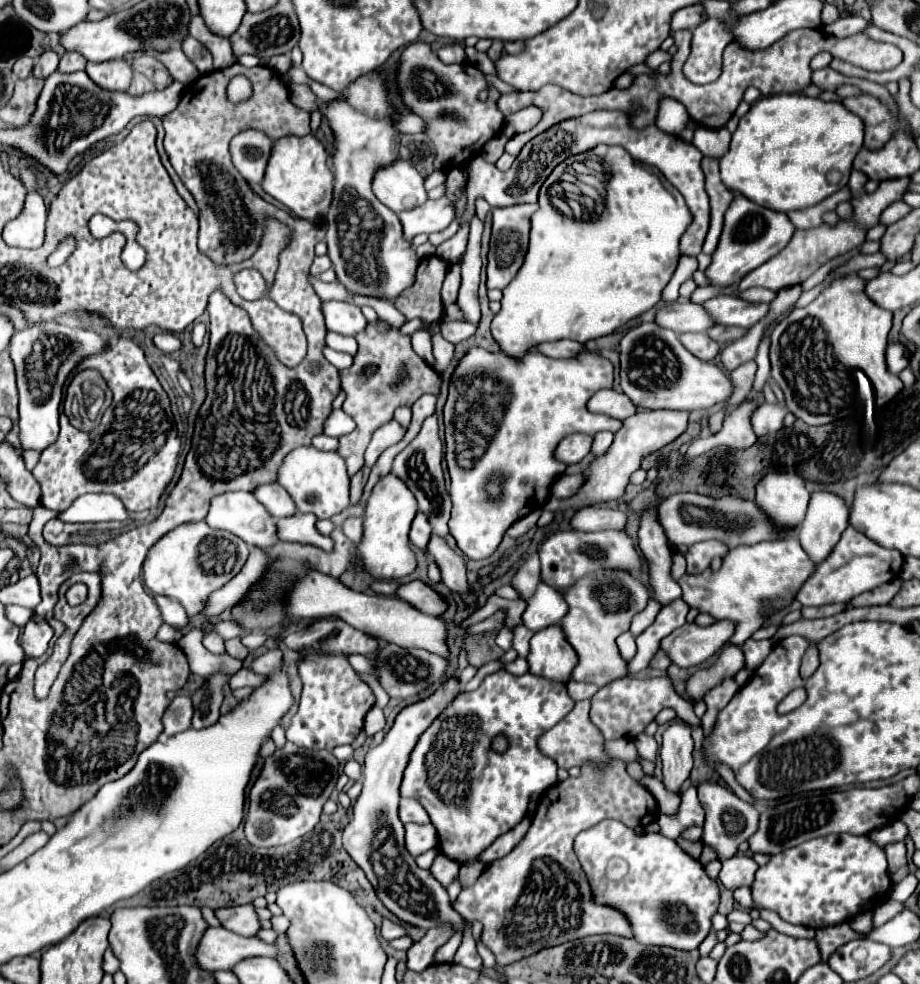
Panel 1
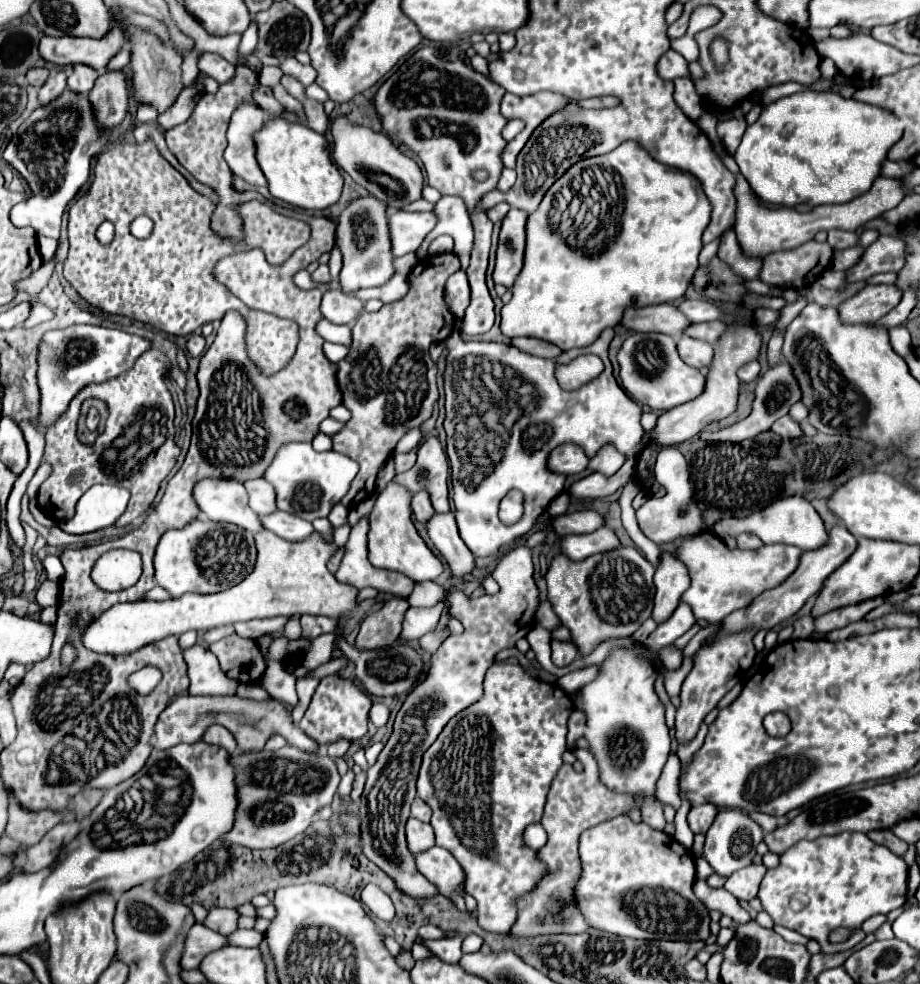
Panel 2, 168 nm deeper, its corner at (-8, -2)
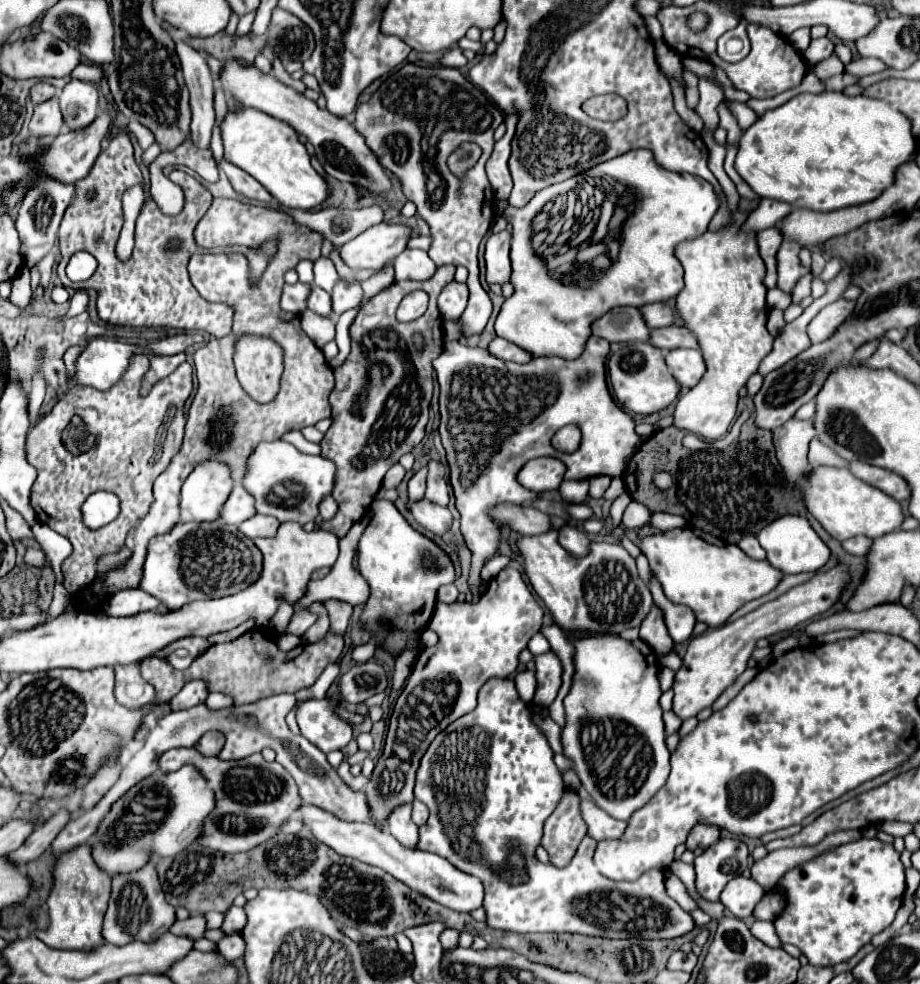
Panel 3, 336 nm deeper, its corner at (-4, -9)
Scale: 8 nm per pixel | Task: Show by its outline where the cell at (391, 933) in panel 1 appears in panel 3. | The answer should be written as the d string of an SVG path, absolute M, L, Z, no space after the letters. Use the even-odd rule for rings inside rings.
M446 929L444 933L442 933L442 947L444 949L454 949L454 947L458 947L458 937L460 937L460 933L456 931L456 929Z

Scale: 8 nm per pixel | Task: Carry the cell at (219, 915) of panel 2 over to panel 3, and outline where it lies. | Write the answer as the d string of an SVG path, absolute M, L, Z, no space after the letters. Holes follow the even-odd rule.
M188 917L188 919L184 919L184 921L176 921L176 923L170 927L170 933L172 933L172 935L188 937L188 939L192 939L192 941L200 939L204 931L206 931L206 919L204 919L204 917Z

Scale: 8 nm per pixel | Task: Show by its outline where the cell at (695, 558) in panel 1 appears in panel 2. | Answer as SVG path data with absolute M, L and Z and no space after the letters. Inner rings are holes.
M740 534L740 536L736 538L736 546L742 548L742 550L760 548L760 546L762 546L762 540L758 540L758 536L754 536L754 534Z

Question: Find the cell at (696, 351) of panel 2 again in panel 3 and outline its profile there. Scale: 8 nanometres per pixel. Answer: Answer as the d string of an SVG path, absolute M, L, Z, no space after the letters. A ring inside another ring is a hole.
M672 349L666 355L666 365L670 367L678 385L684 389L694 387L706 371L702 353L698 349Z

